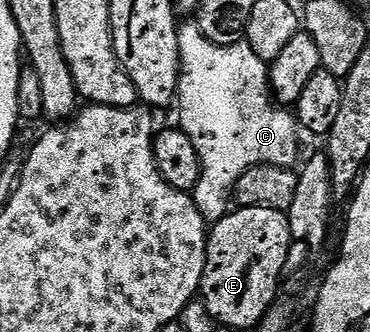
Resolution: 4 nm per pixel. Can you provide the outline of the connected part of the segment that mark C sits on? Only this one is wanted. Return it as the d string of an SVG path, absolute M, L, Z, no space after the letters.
M192 20L183 23L179 31L178 126L190 136L198 148L198 160L202 160L202 176L191 196L205 223L215 224L229 213L238 180L250 168L297 165L302 134L295 113L277 104L270 93L269 63L263 62L247 41L219 46L206 40Z

